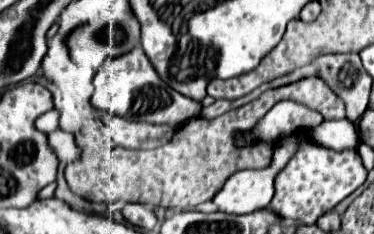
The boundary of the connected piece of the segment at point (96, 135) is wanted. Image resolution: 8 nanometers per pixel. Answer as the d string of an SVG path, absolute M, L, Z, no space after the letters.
M306 77L296 83L268 89L256 101L232 109L216 119L194 119L182 127L182 131L162 147L156 149L124 149L116 145L110 137L100 133L98 125L84 127L76 133L76 145L80 147L80 157L66 165L66 181L74 193L80 193L88 201L98 203L152 203L160 207L180 207L194 209L196 205L210 201L222 187L224 181L242 169L264 169L272 159L272 145L260 143L252 147L238 149L234 145L234 133L250 129L258 123L264 113L276 105L280 99L298 101L322 117L346 118L342 99L326 85L320 77Z

